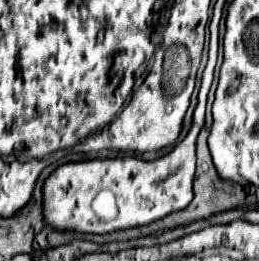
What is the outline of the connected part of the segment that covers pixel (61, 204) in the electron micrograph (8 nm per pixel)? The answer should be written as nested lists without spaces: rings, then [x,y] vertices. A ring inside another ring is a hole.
[[[212,70],[204,74],[202,90],[198,96],[198,106],[194,110],[194,122],[188,136],[174,146],[170,154],[154,162],[144,162],[138,158],[114,158],[114,160],[88,160],[70,162],[56,168],[44,184],[44,218],[46,224],[58,230],[74,230],[86,234],[108,234],[112,230],[126,230],[150,224],[168,216],[170,212],[184,210],[192,202],[192,178],[196,168],[196,138],[204,126],[206,96],[212,84]],[[100,190],[112,190],[116,194],[118,216],[112,222],[100,222],[92,212],[92,200]]]

